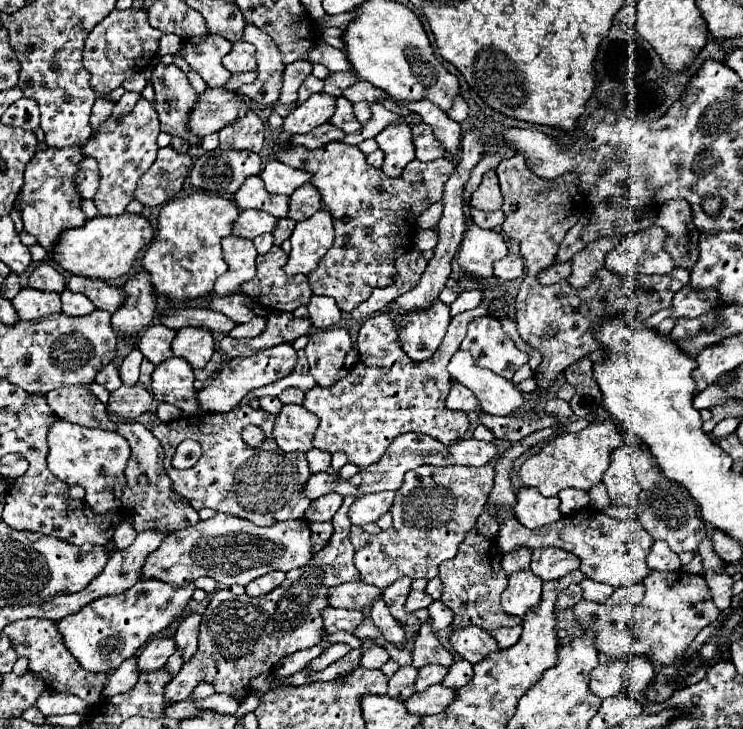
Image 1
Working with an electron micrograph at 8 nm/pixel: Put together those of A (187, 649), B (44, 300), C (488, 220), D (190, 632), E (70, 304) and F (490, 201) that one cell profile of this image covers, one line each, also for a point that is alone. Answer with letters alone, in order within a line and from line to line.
A D
B
C
E
F

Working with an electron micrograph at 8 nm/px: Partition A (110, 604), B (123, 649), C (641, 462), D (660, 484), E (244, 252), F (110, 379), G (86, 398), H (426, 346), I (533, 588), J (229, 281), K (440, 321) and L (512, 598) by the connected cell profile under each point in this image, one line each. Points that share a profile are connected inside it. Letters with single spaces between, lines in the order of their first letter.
A B
C D
E J
F
G
H K
I L

